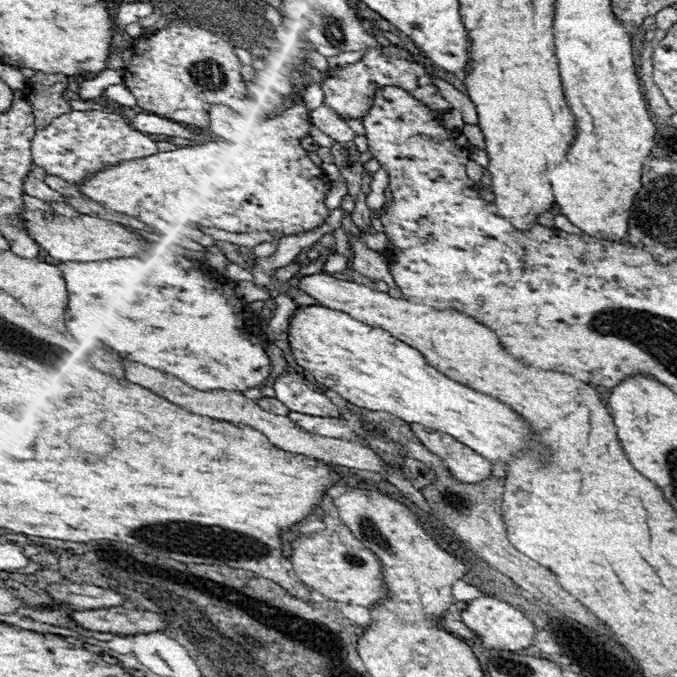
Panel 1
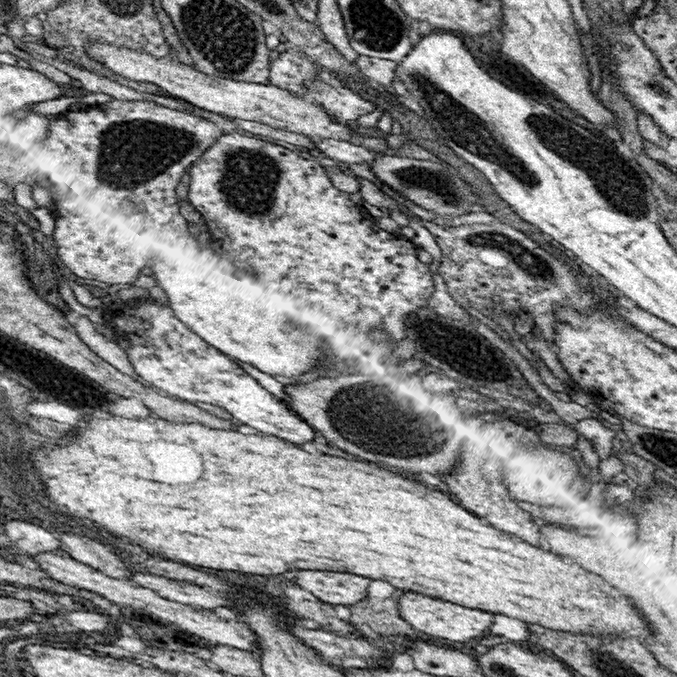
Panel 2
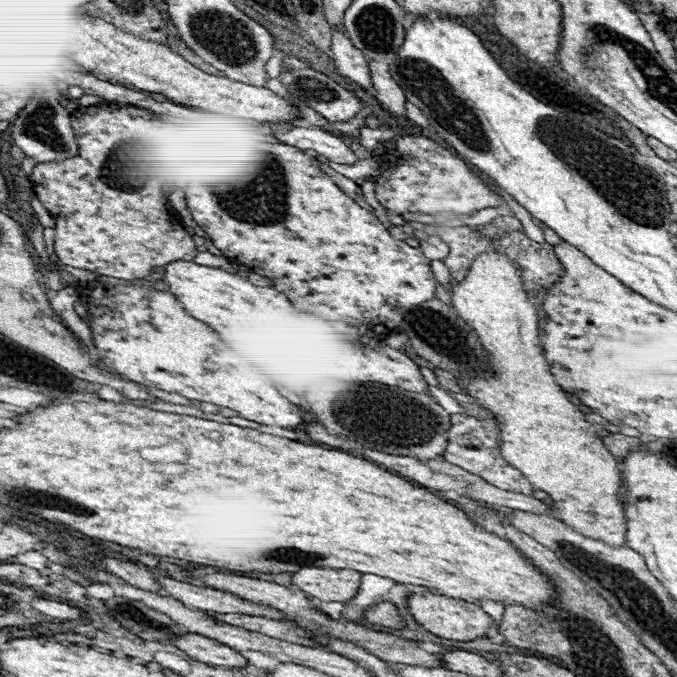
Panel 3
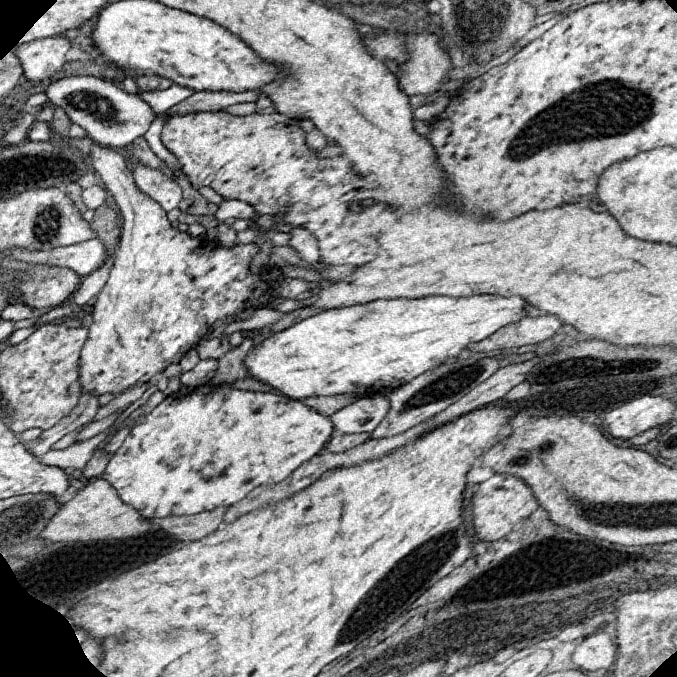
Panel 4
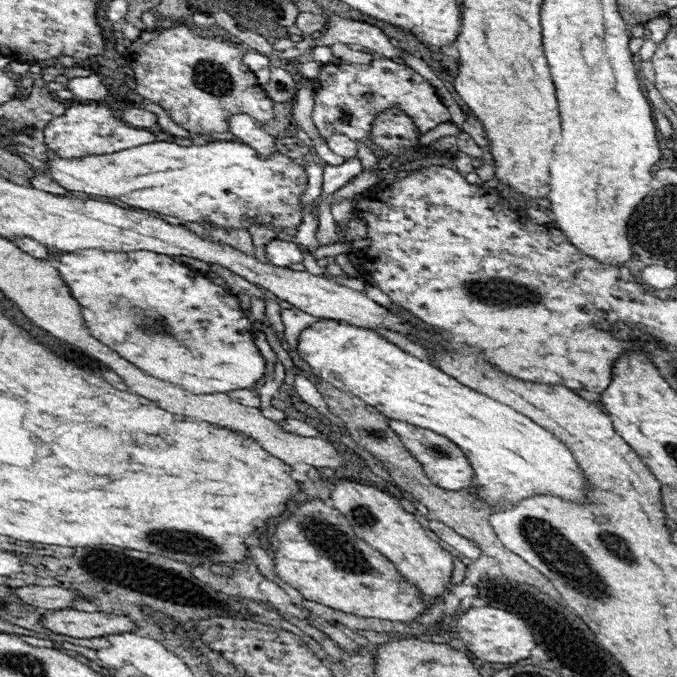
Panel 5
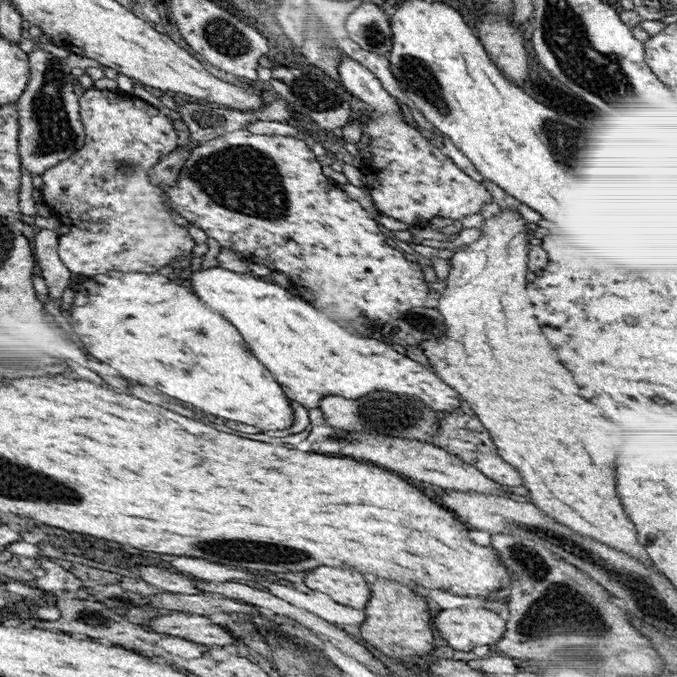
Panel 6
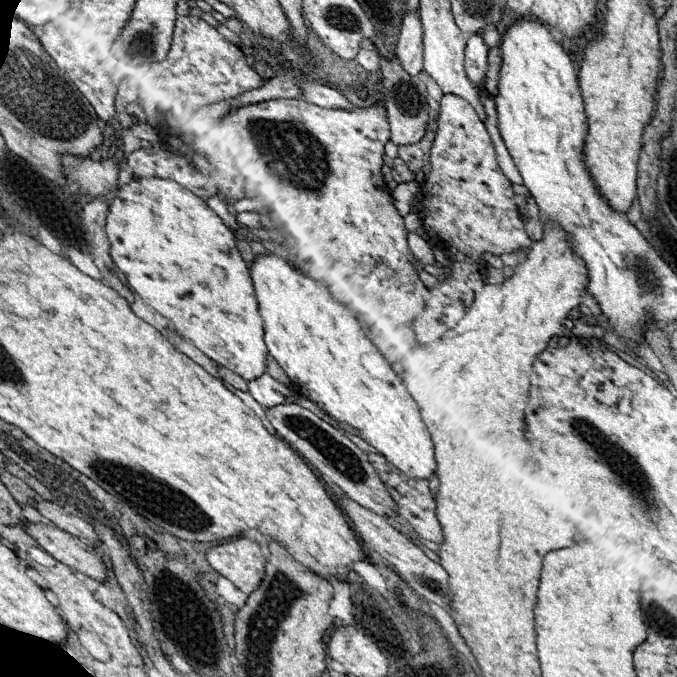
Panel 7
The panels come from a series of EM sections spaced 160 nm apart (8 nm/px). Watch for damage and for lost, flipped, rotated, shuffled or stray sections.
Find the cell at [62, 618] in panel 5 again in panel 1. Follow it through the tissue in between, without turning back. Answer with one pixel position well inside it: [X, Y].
[120, 620]

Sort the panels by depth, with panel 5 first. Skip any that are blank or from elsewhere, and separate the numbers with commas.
5, 1, 4, 7, 6, 3, 2

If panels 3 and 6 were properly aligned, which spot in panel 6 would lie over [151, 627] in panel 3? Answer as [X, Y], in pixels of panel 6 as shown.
[153, 615]

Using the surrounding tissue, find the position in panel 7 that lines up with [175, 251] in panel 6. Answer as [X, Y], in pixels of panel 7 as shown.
[227, 201]

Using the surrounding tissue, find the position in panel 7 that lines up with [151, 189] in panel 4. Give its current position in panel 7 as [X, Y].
[402, 118]

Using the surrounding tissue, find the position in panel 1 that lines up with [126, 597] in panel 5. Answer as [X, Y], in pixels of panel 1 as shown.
[130, 590]

